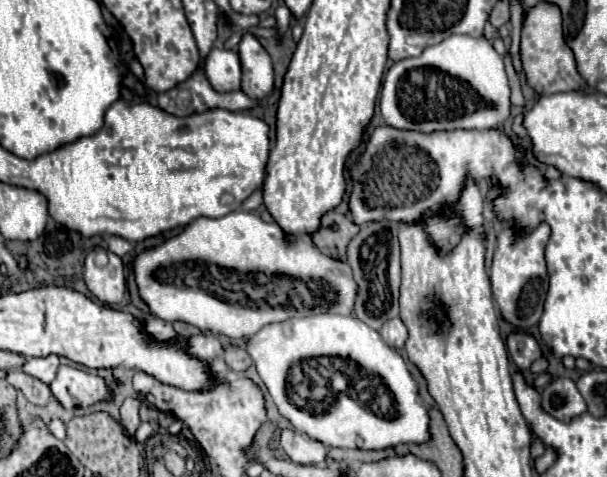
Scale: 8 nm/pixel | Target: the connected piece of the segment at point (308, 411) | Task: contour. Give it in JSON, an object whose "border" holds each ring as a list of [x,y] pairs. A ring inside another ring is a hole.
{"border":[[[320,313],[270,323],[244,345],[250,353],[262,383],[278,411],[302,433],[328,447],[382,451],[400,443],[430,441],[430,413],[420,401],[418,381],[412,377],[402,355],[382,341],[380,333],[354,315]]]}

